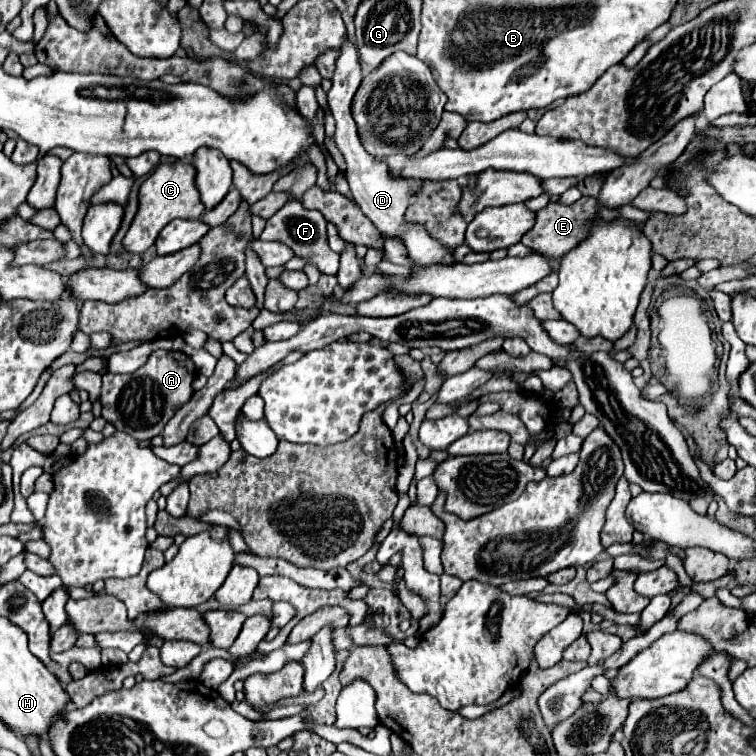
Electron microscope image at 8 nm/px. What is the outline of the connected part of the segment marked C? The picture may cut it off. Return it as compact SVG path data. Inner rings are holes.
M178 160L172 164L158 164L156 170L142 182L138 192L138 212L122 240L122 246L128 252L134 252L134 254L146 252L154 244L160 230L174 218L196 220L202 216L204 204L200 200L200 192L194 186L194 176L196 176L194 166Z

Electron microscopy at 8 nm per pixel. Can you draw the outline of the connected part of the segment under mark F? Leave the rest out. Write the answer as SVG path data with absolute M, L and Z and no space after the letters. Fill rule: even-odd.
M300 200L286 202L272 218L268 218L264 232L260 234L260 240L284 242L296 252L296 256L308 256L310 262L316 264L320 272L324 272L324 274L336 274L338 272L340 254L336 254L328 248L326 220L322 218L322 214L318 214L318 210L308 210Z

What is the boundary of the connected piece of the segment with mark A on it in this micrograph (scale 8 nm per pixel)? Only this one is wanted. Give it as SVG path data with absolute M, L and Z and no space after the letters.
M156 350L150 354L148 362L132 374L104 374L100 394L102 416L112 422L116 430L140 442L148 442L158 436L176 410L192 398L196 371L193 361L184 352Z

